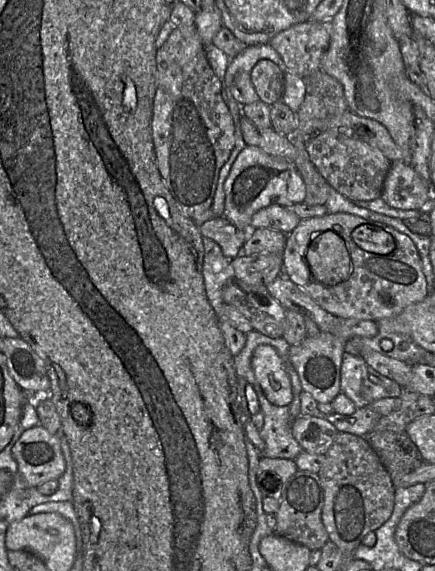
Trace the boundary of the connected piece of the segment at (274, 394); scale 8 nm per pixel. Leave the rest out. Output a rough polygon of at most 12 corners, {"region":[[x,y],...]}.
{"region":[[257,346],[251,365],[267,399],[289,406],[291,384],[276,351]]}

